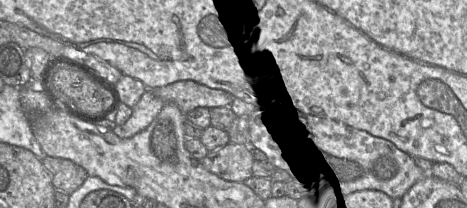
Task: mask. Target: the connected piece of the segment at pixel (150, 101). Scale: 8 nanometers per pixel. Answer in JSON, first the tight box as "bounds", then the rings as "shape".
{"bounds":[112,89,165,138],"shape":[[[146,89],[142,97],[133,106],[132,115],[122,125],[116,125],[112,130],[120,138],[131,138],[146,129],[162,110],[165,102],[153,93],[153,89]]]}

